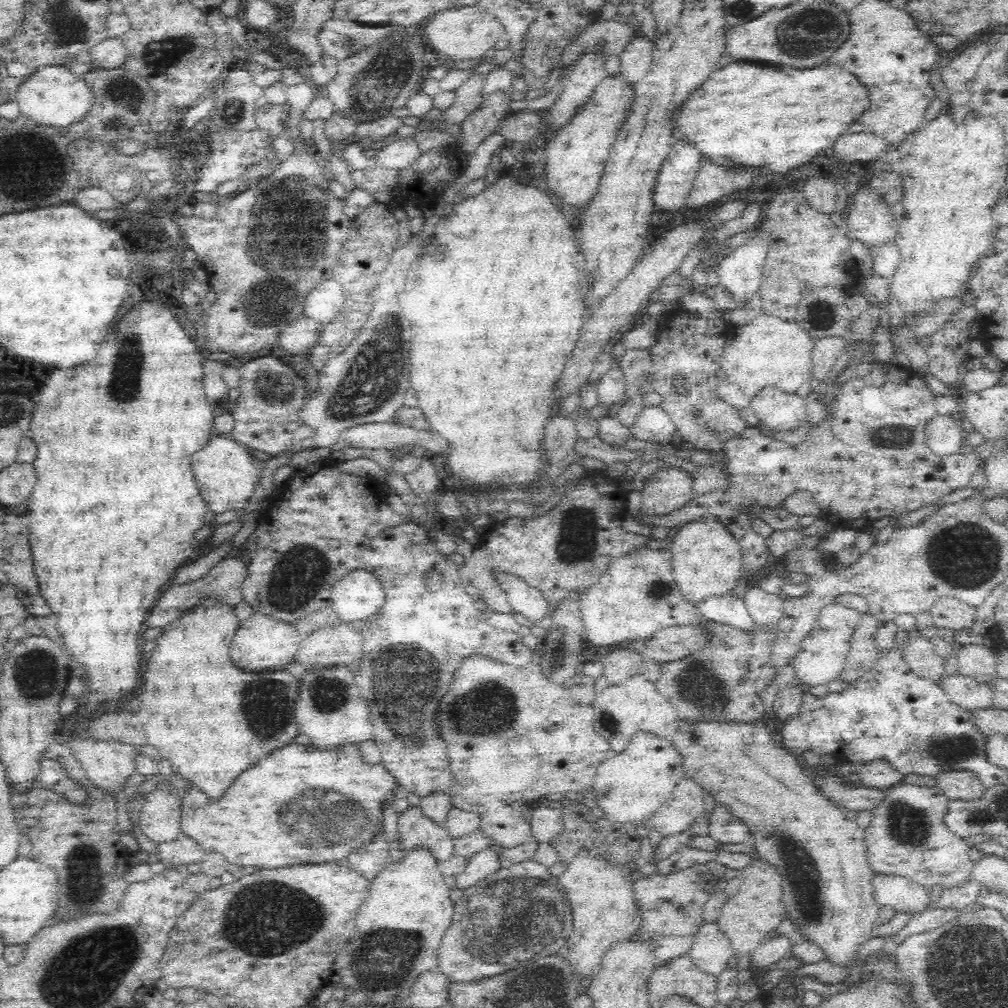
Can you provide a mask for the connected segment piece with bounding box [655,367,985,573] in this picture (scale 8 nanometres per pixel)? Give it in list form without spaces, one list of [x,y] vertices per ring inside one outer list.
[[[890,368],[887,377],[885,378],[886,382],[880,386],[876,387],[870,385],[869,383],[863,381],[860,378],[851,378],[848,379],[840,387],[836,388],[834,395],[834,400],[831,403],[831,413],[827,416],[821,423],[814,425],[810,428],[808,438],[805,442],[798,446],[790,446],[782,441],[778,441],[770,436],[764,436],[756,427],[748,427],[738,438],[730,440],[726,447],[720,452],[724,457],[725,465],[722,466],[728,474],[728,479],[732,481],[732,488],[728,492],[714,492],[714,494],[704,494],[704,496],[697,496],[694,500],[688,501],[684,508],[680,508],[678,512],[667,513],[666,515],[658,516],[655,518],[655,522],[664,527],[670,527],[677,529],[679,526],[682,526],[686,523],[694,522],[696,520],[715,520],[718,524],[721,524],[738,542],[741,548],[741,553],[743,557],[743,572],[754,572],[762,568],[767,562],[768,556],[771,552],[768,550],[766,540],[764,542],[744,542],[744,536],[747,532],[751,531],[750,520],[754,518],[754,515],[746,511],[746,509],[740,509],[742,504],[750,504],[750,506],[772,506],[774,508],[780,508],[781,502],[792,493],[796,491],[803,490],[807,492],[813,499],[814,502],[818,505],[818,508],[821,510],[822,518],[826,519],[828,522],[831,522],[837,529],[854,529],[854,530],[864,530],[867,526],[879,526],[879,518],[892,518],[893,516],[904,514],[908,515],[909,513],[916,512],[920,508],[925,508],[926,506],[932,505],[940,497],[943,497],[945,494],[954,492],[954,490],[960,490],[960,488],[966,488],[968,482],[978,472],[982,470],[984,466],[984,459],[981,456],[978,456],[976,453],[967,453],[967,454],[954,454],[950,456],[938,456],[934,454],[926,444],[925,439],[925,428],[926,422],[932,420],[937,415],[936,411],[936,394],[934,390],[930,390],[930,386],[926,383],[923,375],[914,373],[913,371],[907,369]]]

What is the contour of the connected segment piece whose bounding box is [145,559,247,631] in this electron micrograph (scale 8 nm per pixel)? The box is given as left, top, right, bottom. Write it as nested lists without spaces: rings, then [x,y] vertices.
[[[224,559],[216,564],[202,579],[186,584],[173,584],[168,592],[162,594],[162,598],[157,601],[156,606],[150,610],[145,631],[166,628],[173,624],[180,617],[192,614],[196,608],[210,603],[224,604],[228,606],[230,612],[234,613],[236,606],[243,601],[241,586],[246,576],[247,566],[243,561],[234,559]]]

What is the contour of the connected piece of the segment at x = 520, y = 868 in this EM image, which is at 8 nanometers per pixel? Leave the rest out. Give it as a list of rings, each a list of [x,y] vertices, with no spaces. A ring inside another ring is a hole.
[[[524,861],[508,868],[500,867],[494,874],[475,882],[464,890],[464,895],[454,903],[452,926],[444,935],[438,954],[438,969],[452,983],[470,983],[518,967],[526,966],[530,954],[542,948],[546,956],[563,947],[573,930],[573,917],[567,894],[558,881],[548,874],[548,869],[534,861]]]

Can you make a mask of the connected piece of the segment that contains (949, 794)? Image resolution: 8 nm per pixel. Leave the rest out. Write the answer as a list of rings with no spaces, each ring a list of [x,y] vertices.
[[[950,772],[936,778],[936,786],[944,792],[948,801],[978,802],[986,796],[987,788],[971,772]]]

